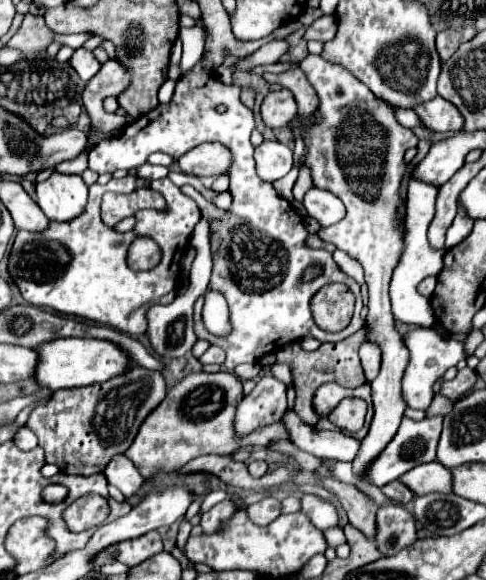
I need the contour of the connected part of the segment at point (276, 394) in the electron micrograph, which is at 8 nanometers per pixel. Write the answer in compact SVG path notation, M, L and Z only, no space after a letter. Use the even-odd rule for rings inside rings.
M264 375L254 391L246 395L234 417L236 437L246 437L252 431L278 423L286 413L286 385L274 379L272 375Z

